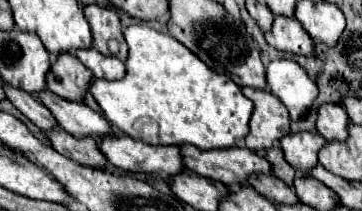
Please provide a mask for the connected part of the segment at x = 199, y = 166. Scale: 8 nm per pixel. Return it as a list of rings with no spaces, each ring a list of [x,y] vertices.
[[[181,144],[183,166],[199,176],[231,186],[233,182],[245,184],[249,174],[271,174],[269,162],[249,148],[215,148],[215,152],[203,152],[191,144]]]

